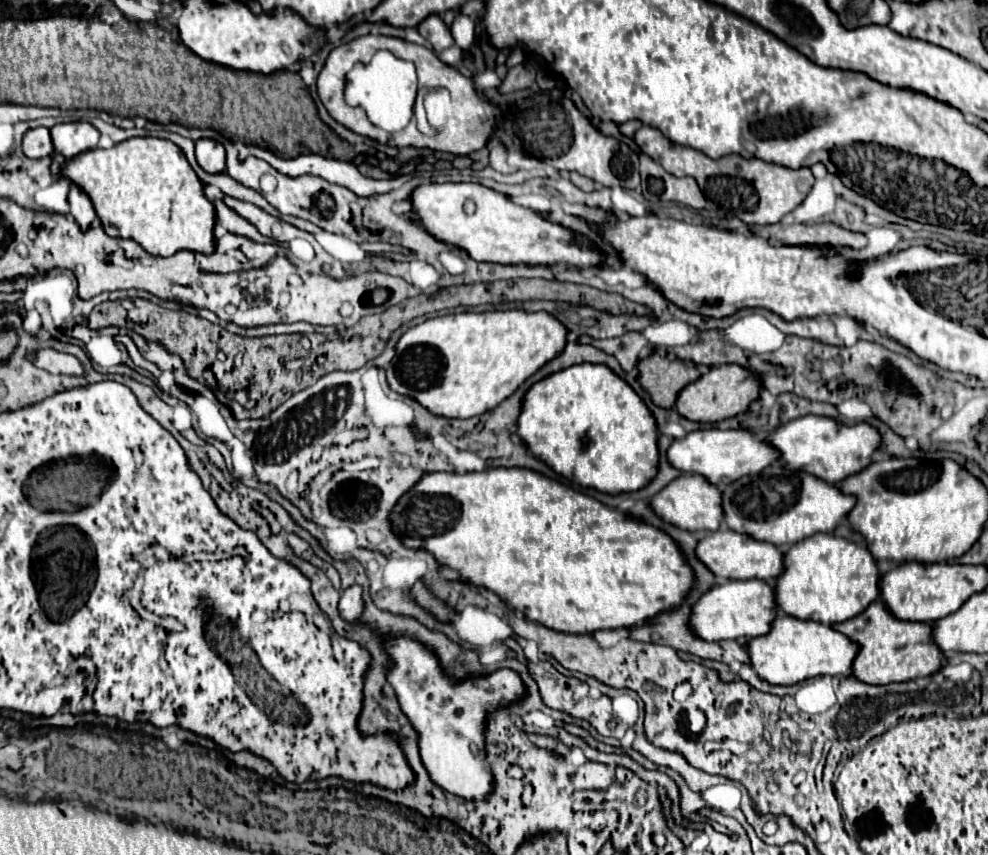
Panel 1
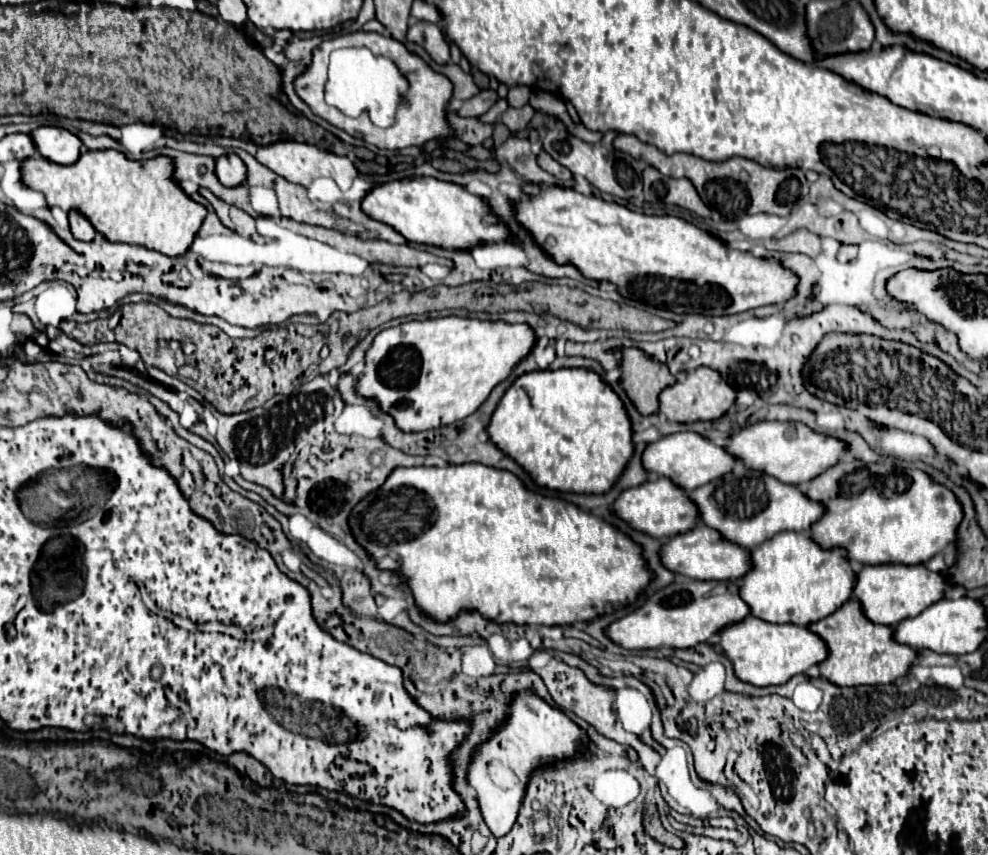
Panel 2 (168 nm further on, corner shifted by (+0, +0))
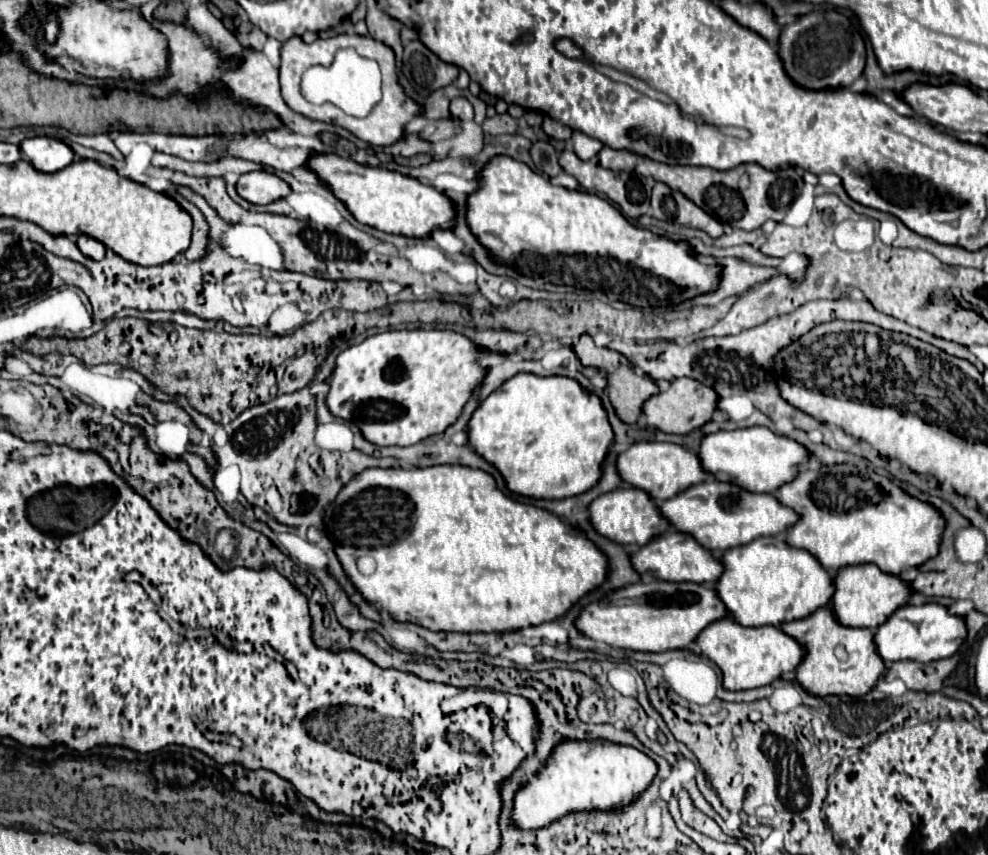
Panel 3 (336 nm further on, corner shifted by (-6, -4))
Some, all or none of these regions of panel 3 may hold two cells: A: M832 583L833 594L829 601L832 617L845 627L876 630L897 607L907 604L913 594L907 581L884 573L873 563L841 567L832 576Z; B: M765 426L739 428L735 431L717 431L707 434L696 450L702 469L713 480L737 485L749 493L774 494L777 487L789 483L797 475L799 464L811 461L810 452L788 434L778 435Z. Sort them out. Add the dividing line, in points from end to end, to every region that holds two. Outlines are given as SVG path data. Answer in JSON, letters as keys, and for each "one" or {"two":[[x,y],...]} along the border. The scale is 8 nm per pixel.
{"A":"one","B":"one"}

